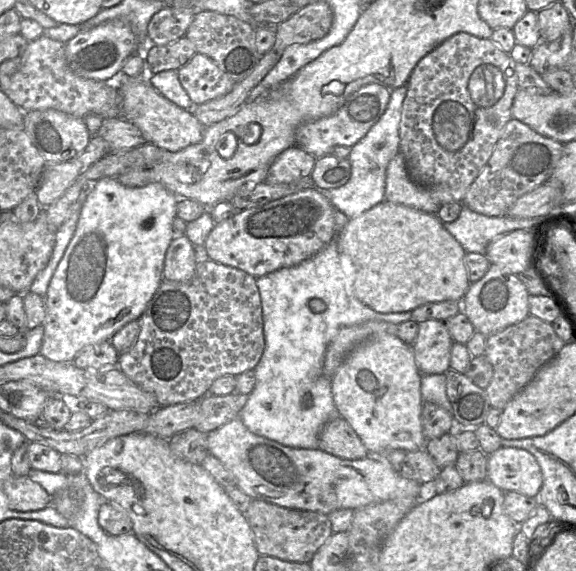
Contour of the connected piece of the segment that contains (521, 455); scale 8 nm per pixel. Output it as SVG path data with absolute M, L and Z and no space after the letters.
M500 447L487 455L487 461L487 479L499 489L538 498L542 473L530 452L515 447Z

